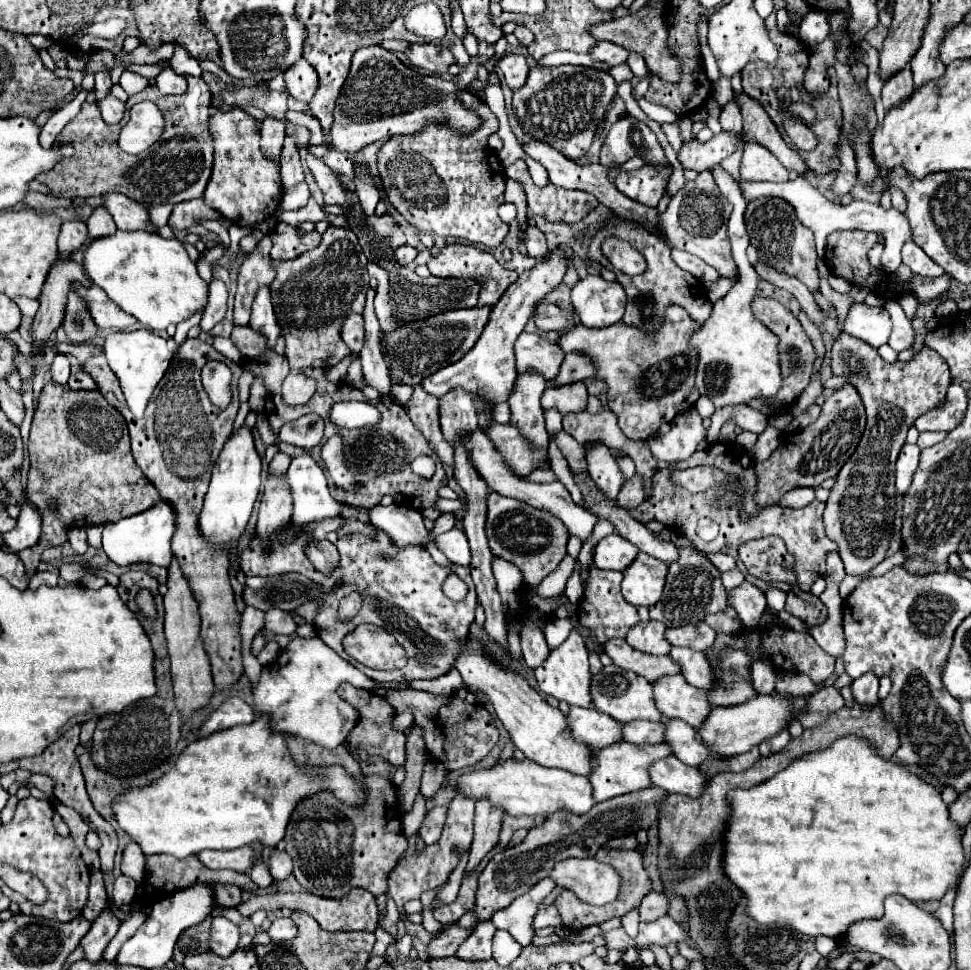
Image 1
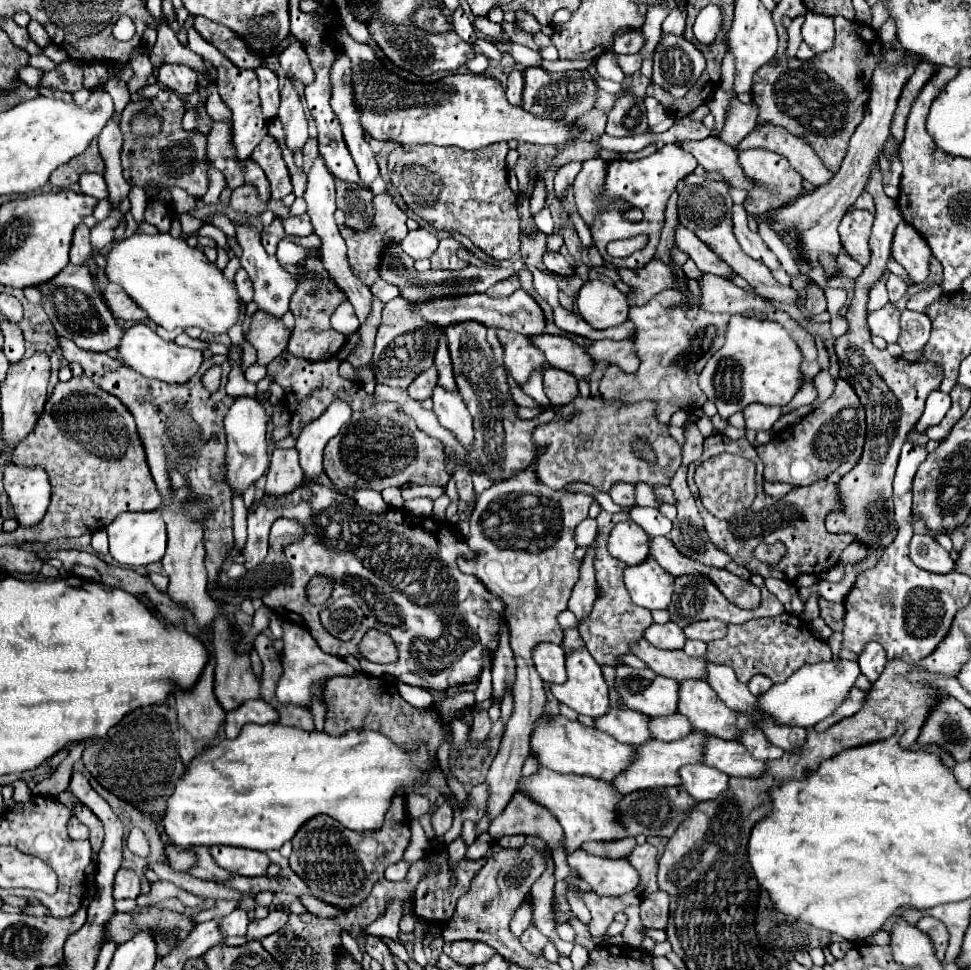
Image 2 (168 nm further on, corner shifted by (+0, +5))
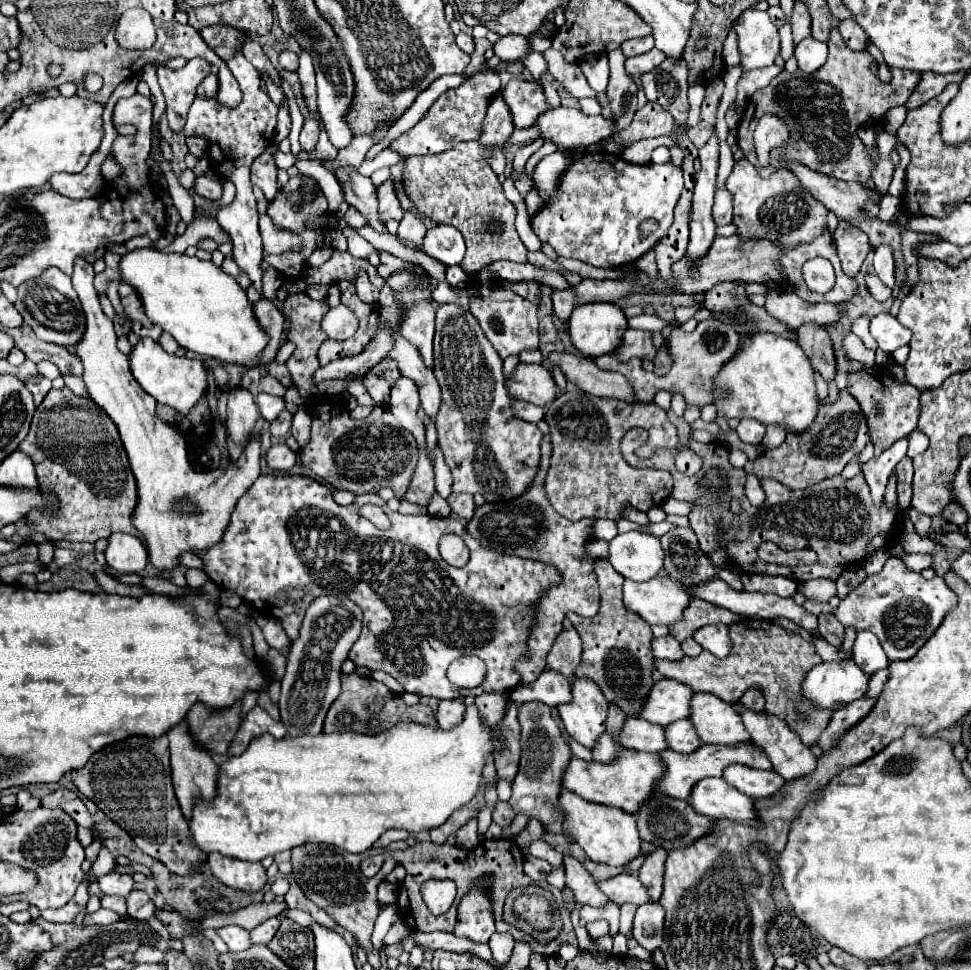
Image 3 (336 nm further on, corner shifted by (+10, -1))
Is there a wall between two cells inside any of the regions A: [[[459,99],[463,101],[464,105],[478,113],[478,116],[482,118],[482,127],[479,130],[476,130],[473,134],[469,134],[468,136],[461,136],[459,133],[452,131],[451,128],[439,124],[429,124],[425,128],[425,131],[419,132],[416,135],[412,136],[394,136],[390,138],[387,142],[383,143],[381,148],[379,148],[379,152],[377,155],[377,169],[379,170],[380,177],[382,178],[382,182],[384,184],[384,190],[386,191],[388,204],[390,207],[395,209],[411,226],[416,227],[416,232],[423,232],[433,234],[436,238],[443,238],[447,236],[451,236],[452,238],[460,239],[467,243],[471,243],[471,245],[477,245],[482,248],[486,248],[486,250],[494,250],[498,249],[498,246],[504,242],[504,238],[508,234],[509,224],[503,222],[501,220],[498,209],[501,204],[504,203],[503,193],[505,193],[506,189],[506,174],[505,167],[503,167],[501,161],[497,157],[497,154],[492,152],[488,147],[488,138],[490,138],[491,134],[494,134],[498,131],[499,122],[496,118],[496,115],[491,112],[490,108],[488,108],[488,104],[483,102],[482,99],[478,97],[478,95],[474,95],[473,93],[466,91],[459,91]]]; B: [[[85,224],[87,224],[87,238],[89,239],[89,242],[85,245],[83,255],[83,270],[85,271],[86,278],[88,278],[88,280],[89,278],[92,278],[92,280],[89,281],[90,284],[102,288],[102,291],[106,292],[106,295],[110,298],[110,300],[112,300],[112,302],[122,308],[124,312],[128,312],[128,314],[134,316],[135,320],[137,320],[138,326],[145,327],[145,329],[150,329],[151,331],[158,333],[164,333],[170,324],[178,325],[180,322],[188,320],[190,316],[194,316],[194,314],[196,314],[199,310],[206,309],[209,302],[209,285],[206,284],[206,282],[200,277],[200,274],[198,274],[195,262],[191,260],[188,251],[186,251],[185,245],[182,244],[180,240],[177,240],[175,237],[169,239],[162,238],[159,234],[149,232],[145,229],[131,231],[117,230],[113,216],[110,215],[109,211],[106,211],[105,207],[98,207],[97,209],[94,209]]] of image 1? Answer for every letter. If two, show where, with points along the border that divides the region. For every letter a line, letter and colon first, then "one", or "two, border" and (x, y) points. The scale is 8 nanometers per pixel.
A: one
B: two, border (117, 230), (111, 235), (89, 241)

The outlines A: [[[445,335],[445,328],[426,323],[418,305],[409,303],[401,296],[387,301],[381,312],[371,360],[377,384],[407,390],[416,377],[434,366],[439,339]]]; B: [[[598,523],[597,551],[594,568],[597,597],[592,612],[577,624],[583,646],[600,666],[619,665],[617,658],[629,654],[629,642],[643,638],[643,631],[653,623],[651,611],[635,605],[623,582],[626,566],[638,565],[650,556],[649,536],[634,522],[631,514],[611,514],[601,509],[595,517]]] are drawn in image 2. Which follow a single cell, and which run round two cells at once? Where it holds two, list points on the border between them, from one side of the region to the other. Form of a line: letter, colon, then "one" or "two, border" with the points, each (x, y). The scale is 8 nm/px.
A: one
B: two, border (630, 518), (619, 521), (608, 532), (606, 537), (606, 549), (627, 565)

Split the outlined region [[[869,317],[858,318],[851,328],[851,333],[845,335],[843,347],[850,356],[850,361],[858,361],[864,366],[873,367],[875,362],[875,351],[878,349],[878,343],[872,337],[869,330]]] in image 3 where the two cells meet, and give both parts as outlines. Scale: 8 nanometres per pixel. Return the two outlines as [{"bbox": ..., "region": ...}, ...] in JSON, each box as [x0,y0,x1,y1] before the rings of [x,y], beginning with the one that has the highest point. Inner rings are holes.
[{"bbox":[851,316,878,351],"region":[[[868,316],[858,318],[852,325],[851,333],[860,337],[860,340],[864,343],[865,347],[872,351],[876,351],[876,349],[878,349],[878,343],[874,340],[874,337],[872,337],[870,333],[869,323],[870,320]]]},{"bbox":[843,333,876,367],"region":[[[848,333],[843,339],[843,347],[850,356],[850,361],[858,361],[863,363],[864,366],[873,367],[876,365],[875,362],[875,351],[868,349],[864,346],[864,343],[860,340],[860,337],[854,335],[854,333]]]}]

